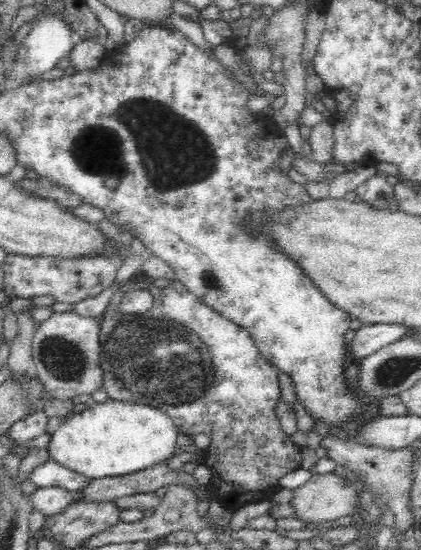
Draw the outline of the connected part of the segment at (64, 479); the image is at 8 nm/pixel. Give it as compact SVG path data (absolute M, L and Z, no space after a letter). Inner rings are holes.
M49 458L43 464L39 464L28 474L28 481L36 485L36 488L58 486L66 490L82 490L88 484L89 478L78 474L54 459Z

